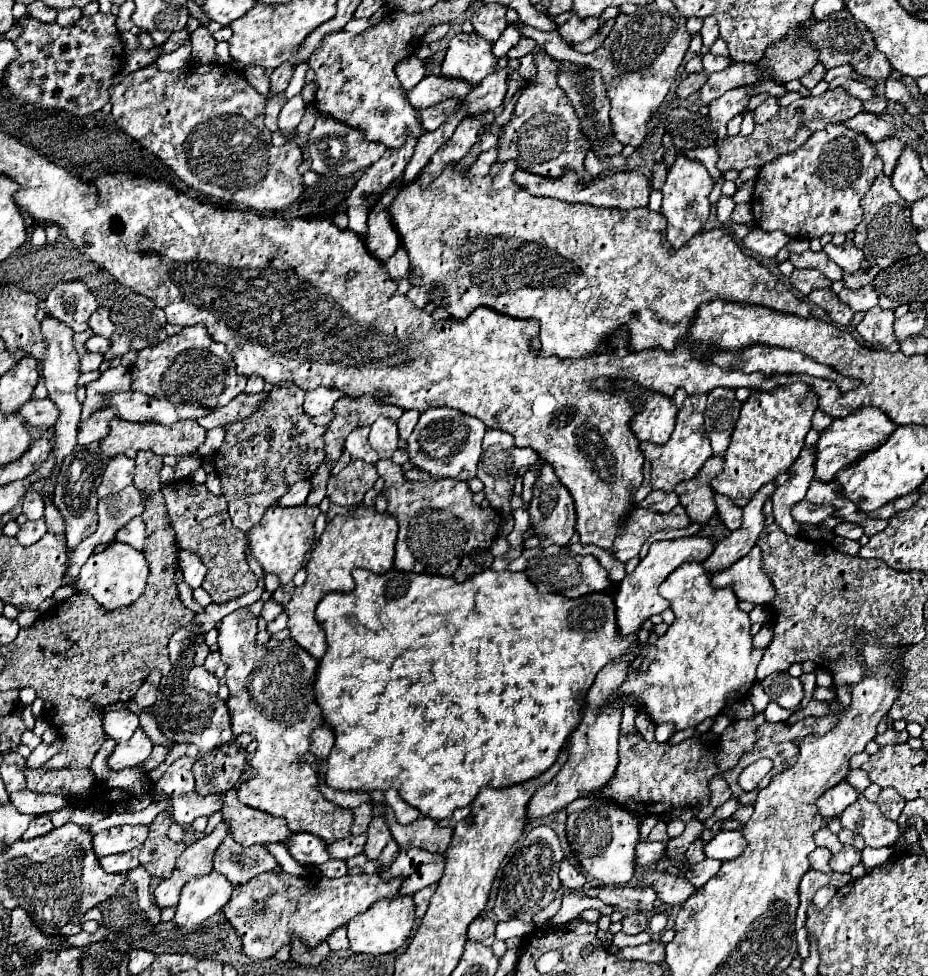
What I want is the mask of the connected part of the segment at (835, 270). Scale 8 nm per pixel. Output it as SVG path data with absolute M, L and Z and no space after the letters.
M807 250L803 254L791 254L789 260L795 268L815 268L815 270L823 272L829 280L841 280L843 278L843 270L839 266L835 266L831 260L827 260L827 256L823 252Z

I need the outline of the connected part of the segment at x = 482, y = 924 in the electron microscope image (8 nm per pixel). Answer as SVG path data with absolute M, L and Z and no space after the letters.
M477 918L467 928L467 938L475 942L483 942L485 946L491 946L495 940L495 922L489 918Z

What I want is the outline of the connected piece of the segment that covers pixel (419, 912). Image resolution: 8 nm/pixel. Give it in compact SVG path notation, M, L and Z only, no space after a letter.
M433 884L433 886L427 886L427 888L423 888L423 890L419 890L419 892L413 894L413 900L415 900L415 918L417 918L417 920L423 918L425 910L427 910L427 904L429 904L429 898L433 896L435 888L437 888L437 886Z

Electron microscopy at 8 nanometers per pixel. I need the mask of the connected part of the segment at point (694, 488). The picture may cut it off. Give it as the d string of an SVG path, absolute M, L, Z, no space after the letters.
M711 456L693 480L675 486L681 506L695 524L705 524L715 514L715 500L709 482L715 474L719 474L719 470L723 470L723 458Z

